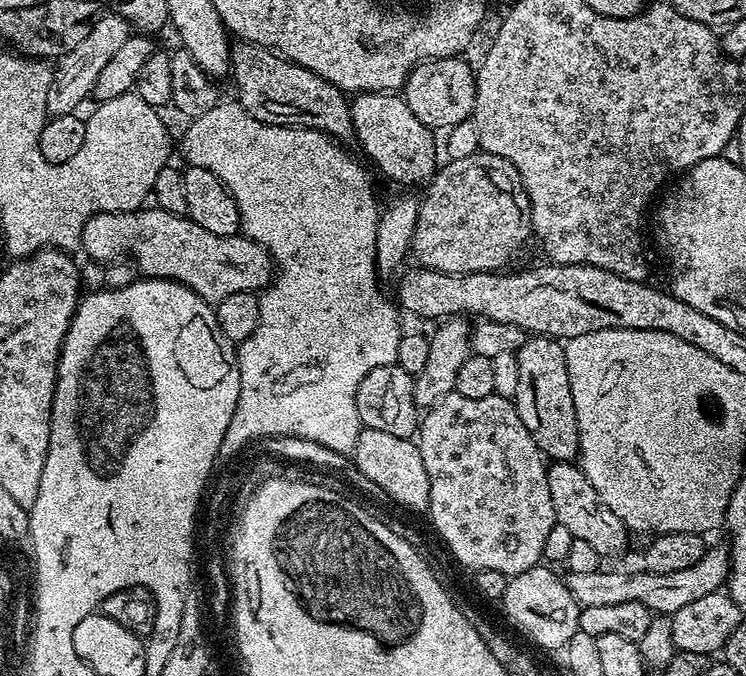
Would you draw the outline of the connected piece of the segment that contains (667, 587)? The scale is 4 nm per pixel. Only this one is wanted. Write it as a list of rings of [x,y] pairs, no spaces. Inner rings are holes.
[[[727,547],[712,548],[705,551],[704,556],[686,570],[676,570],[674,574],[654,574],[637,570],[637,572],[607,572],[601,570],[594,574],[563,573],[566,586],[570,594],[580,603],[581,608],[586,606],[615,606],[621,602],[642,602],[653,614],[671,614],[682,610],[682,606],[690,606],[697,598],[705,594],[721,591],[730,576],[730,552]]]

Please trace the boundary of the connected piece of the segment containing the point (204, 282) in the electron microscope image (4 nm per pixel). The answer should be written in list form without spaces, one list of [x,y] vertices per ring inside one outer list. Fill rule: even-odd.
[[[143,206],[134,212],[94,214],[82,230],[80,248],[92,260],[115,262],[121,258],[130,258],[141,277],[151,278],[156,282],[173,280],[184,284],[188,289],[194,290],[194,294],[198,294],[208,306],[219,304],[222,298],[230,298],[230,294],[259,293],[274,279],[272,256],[258,242],[248,239],[243,234],[234,236],[210,234],[210,230],[198,226],[198,222],[188,219],[187,216],[175,216],[155,206]]]

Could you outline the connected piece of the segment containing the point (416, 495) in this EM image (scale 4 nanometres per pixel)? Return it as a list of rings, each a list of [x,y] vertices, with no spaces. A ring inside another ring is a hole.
[[[361,427],[354,453],[356,468],[372,484],[377,484],[390,499],[412,512],[427,513],[430,502],[430,478],[422,466],[419,443],[412,438],[398,438],[382,430]]]

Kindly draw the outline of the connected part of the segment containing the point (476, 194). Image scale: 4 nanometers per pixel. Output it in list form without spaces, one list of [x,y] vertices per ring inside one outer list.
[[[483,150],[470,154],[470,158],[458,158],[457,160],[448,160],[439,165],[438,171],[432,177],[427,185],[428,193],[422,196],[420,205],[420,213],[418,214],[418,222],[416,223],[416,233],[412,239],[412,252],[417,256],[419,263],[426,268],[433,268],[439,272],[446,274],[454,274],[455,276],[465,276],[466,274],[474,274],[475,272],[494,272],[504,270],[509,267],[508,263],[515,258],[520,252],[520,247],[527,242],[528,236],[533,235],[532,231],[532,207],[530,206],[530,198],[524,189],[522,178],[518,174],[518,170],[506,158],[502,158],[498,154],[490,154]]]

